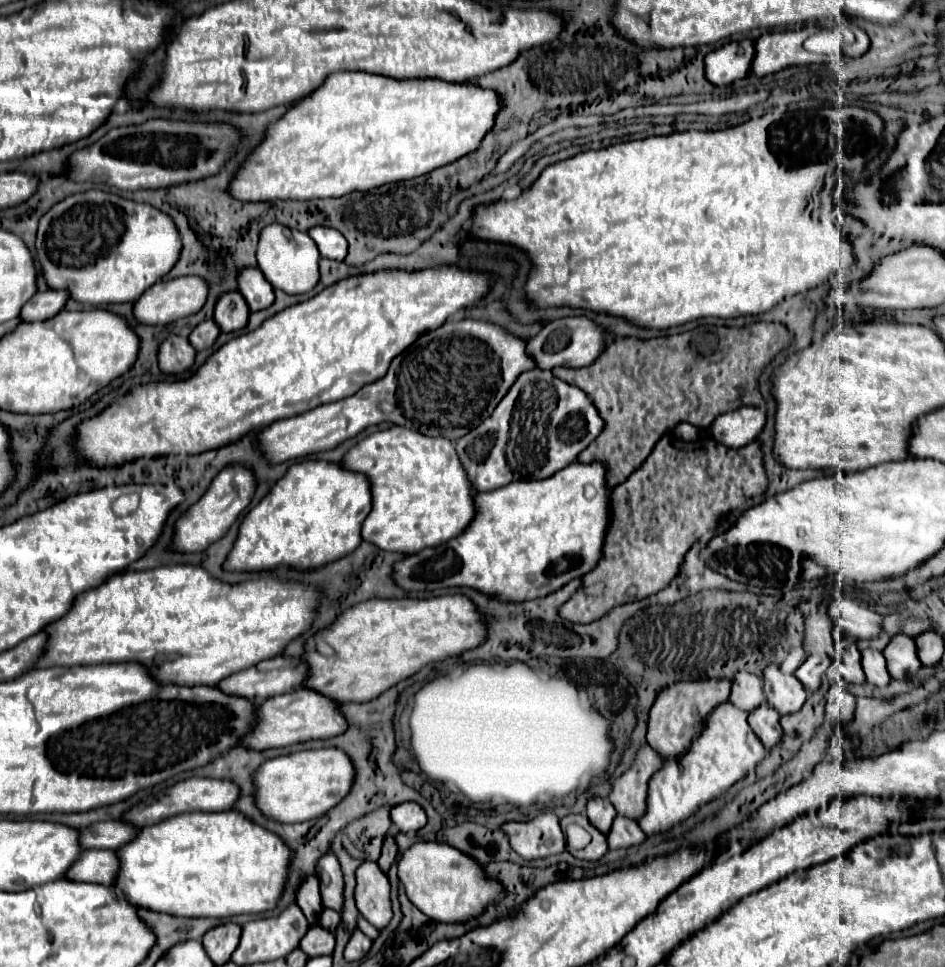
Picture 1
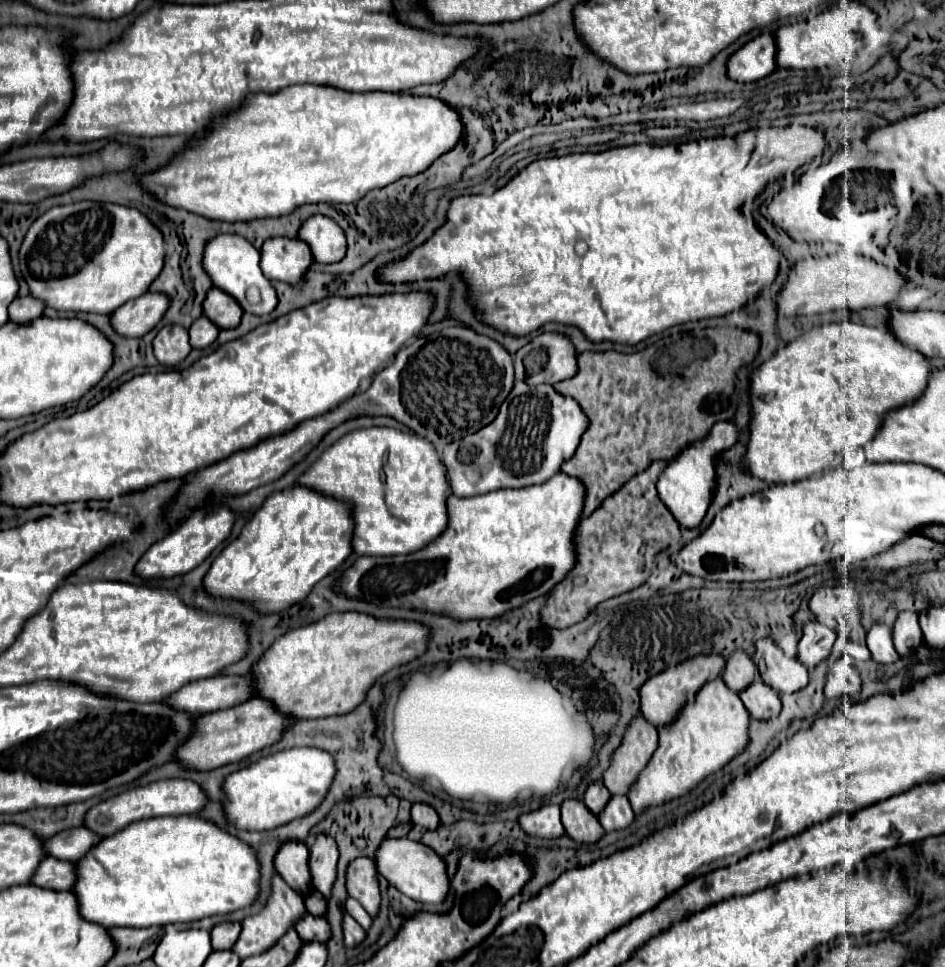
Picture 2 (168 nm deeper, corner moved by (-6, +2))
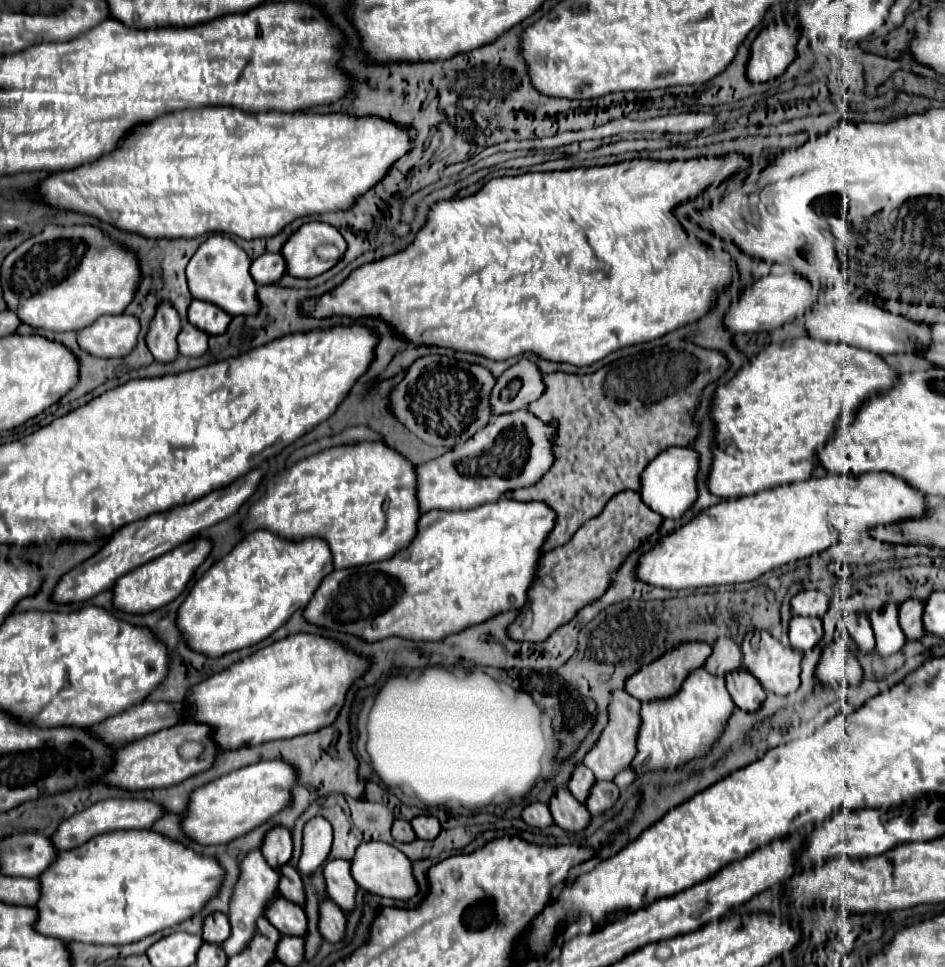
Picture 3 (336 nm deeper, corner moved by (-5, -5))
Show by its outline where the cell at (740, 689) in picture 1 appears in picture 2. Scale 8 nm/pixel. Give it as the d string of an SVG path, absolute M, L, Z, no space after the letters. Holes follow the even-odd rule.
M736 651L732 653L732 657L726 659L722 679L732 691L740 693L744 687L748 687L754 681L754 677L756 677L756 667L754 661L748 657L748 653Z

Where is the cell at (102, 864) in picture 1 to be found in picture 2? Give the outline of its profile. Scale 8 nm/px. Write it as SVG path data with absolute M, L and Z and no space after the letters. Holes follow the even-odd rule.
M44 857L40 861L40 869L36 869L36 875L32 875L32 885L52 891L70 891L76 881L74 875L74 863L70 861L58 861L54 857Z

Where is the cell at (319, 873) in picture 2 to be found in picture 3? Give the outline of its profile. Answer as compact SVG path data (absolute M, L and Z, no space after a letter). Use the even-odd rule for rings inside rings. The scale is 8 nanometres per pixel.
M313 818L303 830L303 854L297 870L303 876L313 876L331 852L331 824L323 818Z

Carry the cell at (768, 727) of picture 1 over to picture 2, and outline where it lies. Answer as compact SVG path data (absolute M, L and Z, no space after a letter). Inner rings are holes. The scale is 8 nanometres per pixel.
M756 677L756 681L752 681L752 685L748 685L748 689L742 689L740 693L742 703L746 705L750 717L756 719L768 719L772 715L778 715L780 711L780 697L774 689L770 689L768 685L764 685L764 681L760 681L760 677Z

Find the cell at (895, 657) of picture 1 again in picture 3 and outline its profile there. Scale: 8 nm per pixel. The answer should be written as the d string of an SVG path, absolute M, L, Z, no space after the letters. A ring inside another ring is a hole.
M907 600L899 606L899 626L909 642L925 636L921 614L923 614L923 602L919 600Z

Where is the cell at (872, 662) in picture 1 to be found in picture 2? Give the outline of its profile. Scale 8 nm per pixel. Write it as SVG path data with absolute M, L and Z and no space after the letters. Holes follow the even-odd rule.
M880 621L874 623L872 629L868 631L868 649L872 653L872 659L882 665L888 665L900 659L892 643L892 629Z

